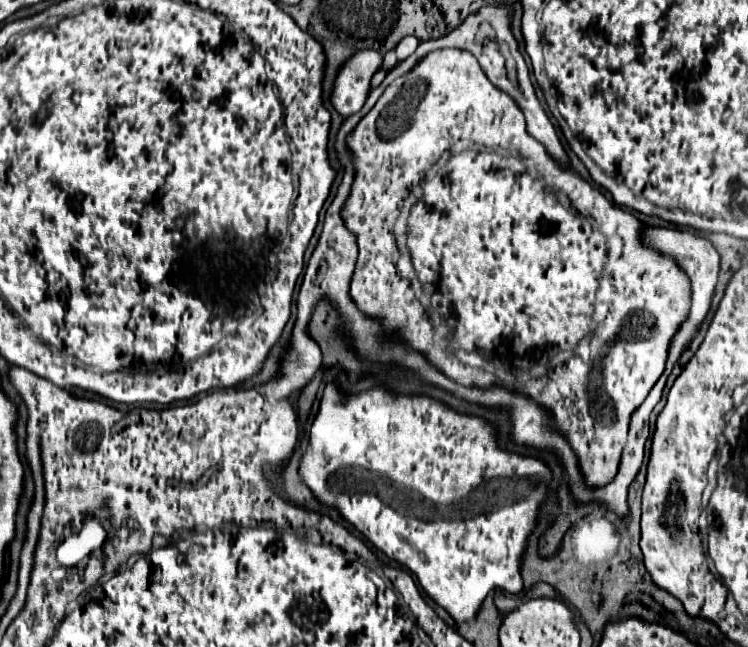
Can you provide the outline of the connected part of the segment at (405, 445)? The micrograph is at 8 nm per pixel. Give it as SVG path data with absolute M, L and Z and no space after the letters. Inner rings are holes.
M327 384L325 394L321 398L321 408L313 420L311 432L309 432L309 444L303 454L299 474L309 486L309 490L315 494L317 500L337 506L341 516L351 522L373 546L377 546L381 552L385 552L389 558L397 560L399 564L407 566L423 586L423 590L439 604L443 606L455 620L473 620L479 612L479 606L483 598L491 590L505 590L511 594L517 594L523 590L523 578L519 572L521 556L525 550L525 540L531 534L531 530L537 524L537 508L547 492L547 484L551 480L551 470L539 460L539 458L525 458L519 454L511 454L501 450L497 443L496 431L491 425L475 416L461 416L447 408L445 404L435 404L429 398L411 398L411 396L393 396L389 392L383 392L383 388L371 388L367 392L355 394L355 396L343 396L335 384Z

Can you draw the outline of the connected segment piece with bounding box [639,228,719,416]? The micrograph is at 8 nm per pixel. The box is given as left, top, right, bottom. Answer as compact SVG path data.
M647 228L645 230L645 240L657 248L659 252L667 252L669 256L675 256L679 266L689 274L691 278L691 288L693 288L693 306L691 306L691 314L689 314L689 320L683 324L683 328L675 334L675 340L671 342L671 350L669 350L669 358L667 358L667 368L663 372L663 376L659 378L659 382L653 386L653 390L649 392L647 400L639 406L639 416L649 416L651 410L655 408L655 404L661 400L661 392L665 388L665 382L673 370L673 364L677 364L677 360L681 358L683 350L689 346L689 342L693 340L693 336L697 334L699 326L703 324L709 308L711 308L711 298L713 298L713 292L715 292L715 286L717 286L717 276L719 276L719 252L715 250L715 246L711 244L709 238L703 238L699 234L693 234L693 232L687 232L687 230L675 230L675 228Z

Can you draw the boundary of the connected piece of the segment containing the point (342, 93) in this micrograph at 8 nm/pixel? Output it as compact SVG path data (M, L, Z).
M363 48L363 52L355 52L355 56L343 64L331 94L331 104L343 118L363 108L371 90L371 78L381 68L381 62L383 56L379 56L379 52L373 48Z

